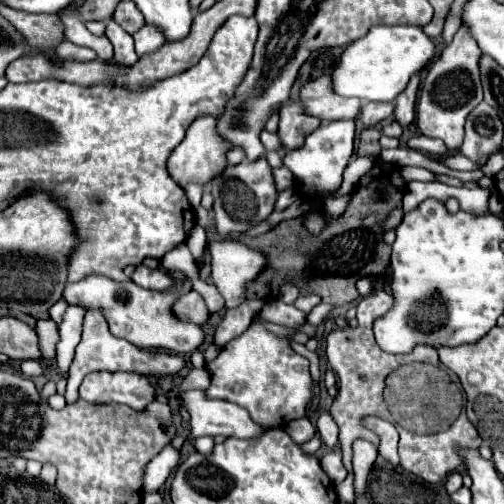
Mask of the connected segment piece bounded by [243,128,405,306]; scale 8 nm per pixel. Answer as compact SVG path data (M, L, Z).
M365 128L361 132L359 156L373 156L373 168L359 180L357 190L351 194L349 206L335 220L331 214L321 210L325 218L325 228L319 236L313 236L305 228L305 218L299 216L295 220L285 220L277 224L271 232L261 234L257 238L243 240L247 246L255 246L265 252L269 266L249 284L247 298L257 298L263 302L277 300L279 288L285 282L291 282L301 288L301 294L317 294L327 304L345 306L359 298L355 282L367 274L379 274L389 266L391 246L383 242L383 222L391 214L393 208L401 208L401 198L405 190L405 180L401 178L401 168L381 160L379 146L381 132L377 128Z

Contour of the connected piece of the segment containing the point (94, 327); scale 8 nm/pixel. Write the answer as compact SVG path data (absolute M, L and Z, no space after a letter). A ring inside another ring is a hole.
M89 310L85 314L85 322L83 322L83 338L77 344L75 350L75 358L69 370L69 380L67 380L67 392L65 392L65 400L67 404L77 402L79 400L79 384L81 380L89 374L89 372L99 371L132 371L137 374L175 374L185 366L185 358L177 356L177 354L165 354L165 352L149 352L143 348L133 346L127 340L109 336L109 326L105 322L105 316L101 314L101 310Z

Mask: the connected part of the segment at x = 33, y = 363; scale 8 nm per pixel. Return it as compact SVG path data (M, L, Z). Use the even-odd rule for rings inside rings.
M25 360L21 364L21 374L25 374L25 376L41 376L41 360Z

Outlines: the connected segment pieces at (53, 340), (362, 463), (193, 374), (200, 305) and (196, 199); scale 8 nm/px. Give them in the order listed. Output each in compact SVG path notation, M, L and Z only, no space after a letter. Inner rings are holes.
M47 319L37 320L35 328L37 328L37 334L39 334L43 358L53 358L55 346L59 342L59 326L53 320Z
M367 440L353 442L353 472L355 472L355 492L365 492L367 474L377 458L377 448Z
M204 368L191 369L184 379L179 386L179 394L195 388L208 388L210 385L209 374Z
M191 290L189 294L185 294L173 302L173 314L177 318L181 318L183 322L191 322L195 326L207 324L209 316L211 316L211 312L205 306L205 300L195 290Z
M190 183L184 187L188 200L194 209L200 207L201 198L203 195L204 187L201 184Z

